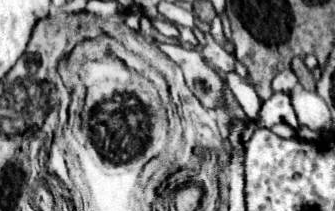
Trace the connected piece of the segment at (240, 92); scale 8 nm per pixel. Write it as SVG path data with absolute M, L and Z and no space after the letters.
M235 71L225 73L225 79L227 79L229 89L233 91L237 103L243 107L245 115L247 115L249 119L257 119L257 113L259 113L261 101L259 101L259 97L257 97L255 89L253 89L249 83L245 83Z

